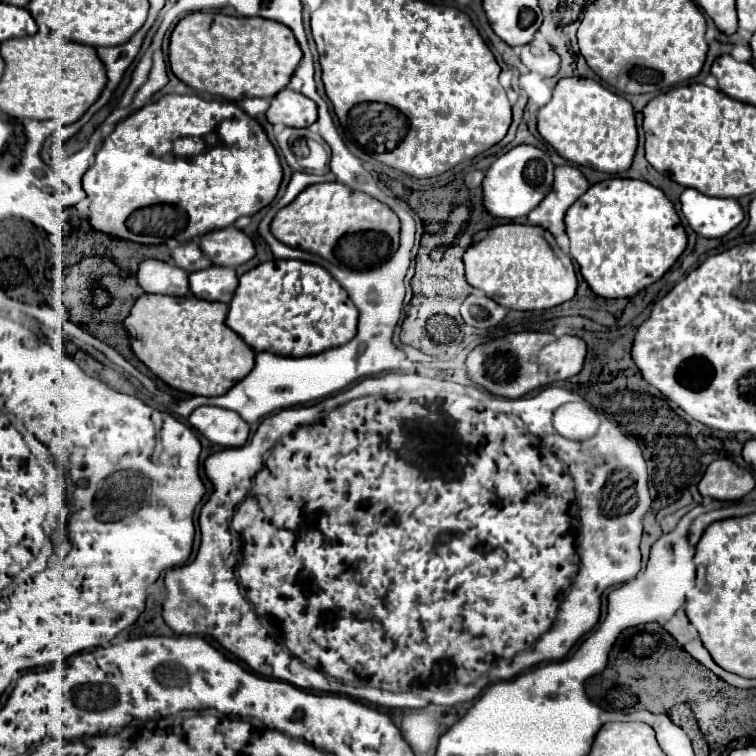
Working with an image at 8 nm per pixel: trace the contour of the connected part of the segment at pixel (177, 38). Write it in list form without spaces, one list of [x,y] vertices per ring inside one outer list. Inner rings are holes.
[[[191,13],[183,17],[169,43],[171,71],[199,93],[221,95],[233,101],[271,97],[287,87],[303,53],[285,25],[269,19],[243,19],[223,13]]]

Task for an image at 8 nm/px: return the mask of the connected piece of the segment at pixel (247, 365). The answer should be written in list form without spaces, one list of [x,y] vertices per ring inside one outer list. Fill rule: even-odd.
[[[141,295],[129,317],[125,329],[131,331],[131,349],[159,379],[171,387],[203,397],[217,397],[227,393],[241,381],[255,365],[255,351],[225,325],[227,305],[201,301],[193,295]]]

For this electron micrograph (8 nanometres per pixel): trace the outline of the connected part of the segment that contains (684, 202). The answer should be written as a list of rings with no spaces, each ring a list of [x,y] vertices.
[[[685,189],[679,201],[689,227],[701,237],[723,237],[745,217],[735,199],[709,197],[697,189]]]

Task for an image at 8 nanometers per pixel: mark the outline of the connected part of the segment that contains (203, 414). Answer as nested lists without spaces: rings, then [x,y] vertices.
[[[197,407],[189,423],[221,447],[241,447],[249,437],[249,425],[237,413],[221,407]]]

